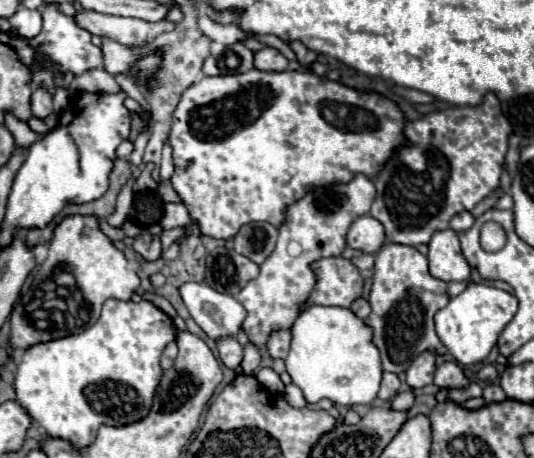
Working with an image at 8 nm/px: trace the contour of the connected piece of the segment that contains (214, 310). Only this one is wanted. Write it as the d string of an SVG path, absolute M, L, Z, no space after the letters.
M199 282L181 284L179 294L193 320L209 338L237 336L247 312L233 296L221 294Z

